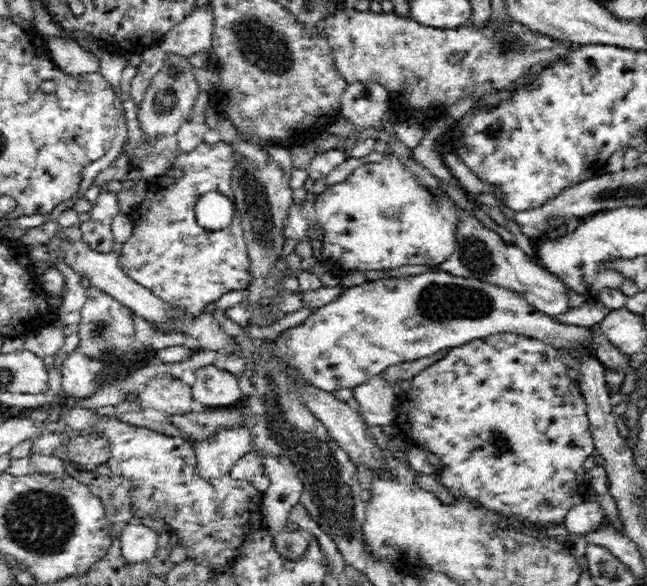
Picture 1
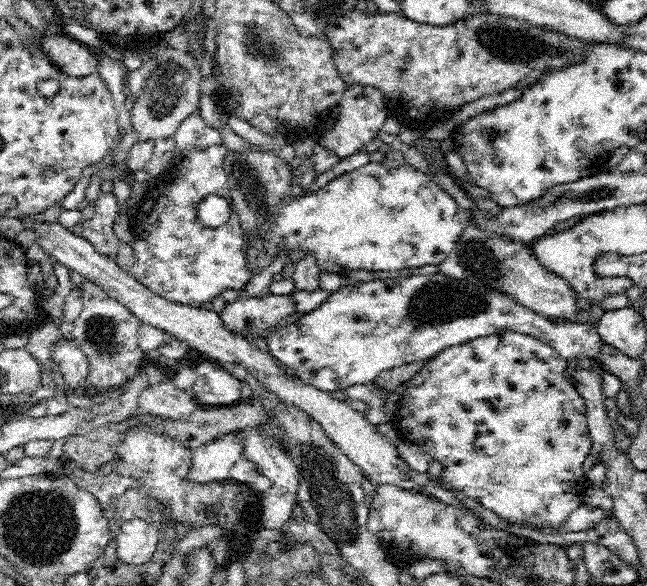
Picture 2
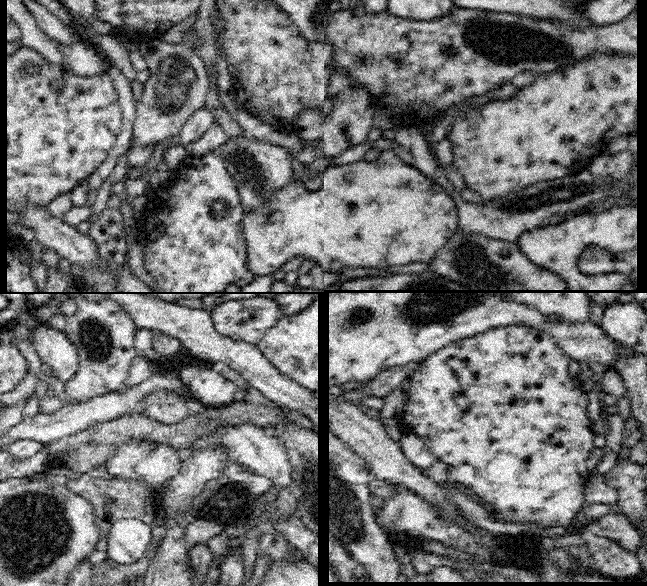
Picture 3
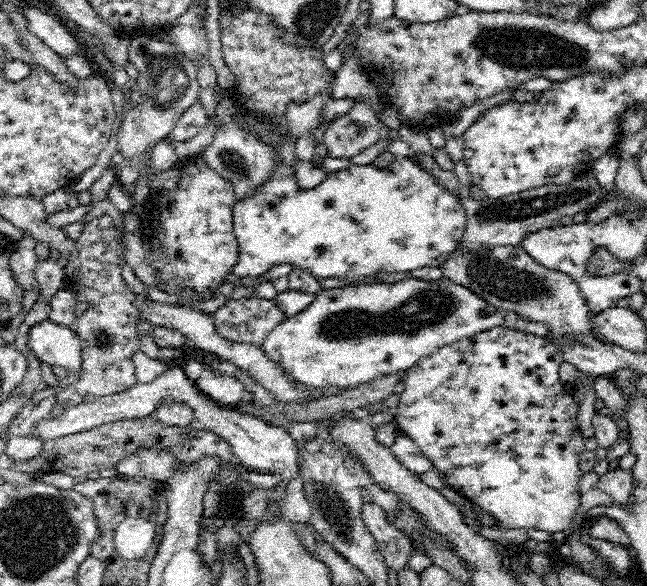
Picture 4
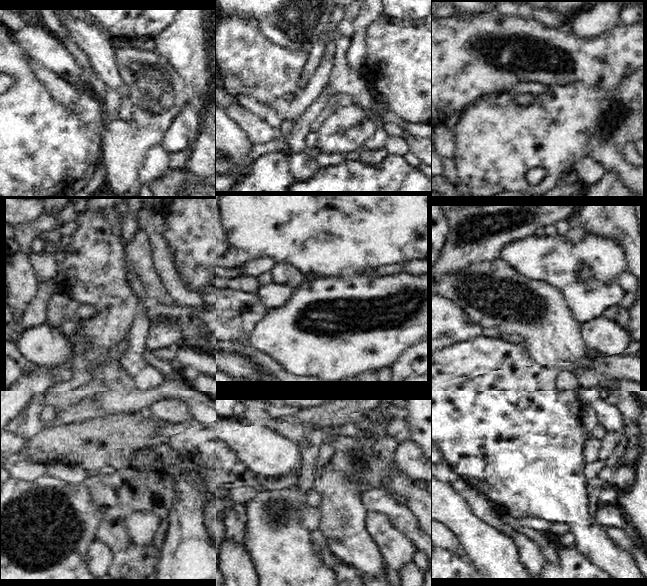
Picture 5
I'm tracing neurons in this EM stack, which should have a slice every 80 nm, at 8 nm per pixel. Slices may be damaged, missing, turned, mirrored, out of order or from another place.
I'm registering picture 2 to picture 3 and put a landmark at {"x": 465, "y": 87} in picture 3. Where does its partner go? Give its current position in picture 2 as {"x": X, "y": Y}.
{"x": 475, "y": 90}

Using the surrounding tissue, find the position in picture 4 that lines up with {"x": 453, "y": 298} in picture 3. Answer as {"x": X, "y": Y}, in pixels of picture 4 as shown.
{"x": 448, "y": 302}

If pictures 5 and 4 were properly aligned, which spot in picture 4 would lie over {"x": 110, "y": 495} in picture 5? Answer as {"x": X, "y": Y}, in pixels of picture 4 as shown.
{"x": 101, "y": 504}

